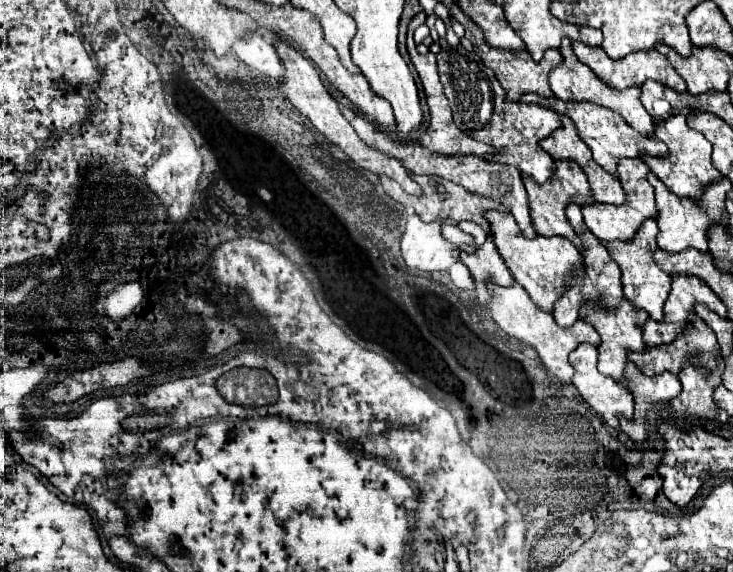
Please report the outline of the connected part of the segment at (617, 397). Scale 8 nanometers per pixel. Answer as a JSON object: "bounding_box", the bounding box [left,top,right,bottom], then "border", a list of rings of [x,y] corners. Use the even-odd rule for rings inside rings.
{"bounding_box":[569,344,633,428],"border":[[[579,344],[577,350],[573,350],[569,354],[569,364],[575,368],[573,384],[581,392],[583,400],[591,408],[595,408],[611,428],[619,428],[619,420],[617,420],[619,414],[625,416],[625,418],[631,418],[633,416],[633,396],[631,396],[631,392],[629,390],[623,390],[623,386],[619,386],[619,382],[615,382],[613,378],[603,376],[597,370],[597,348],[595,346],[591,346],[591,344]]]}

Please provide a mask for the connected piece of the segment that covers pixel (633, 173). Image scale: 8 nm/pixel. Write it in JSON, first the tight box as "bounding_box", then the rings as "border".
{"bounding_box":[581,158,657,242],"border":[[[621,158],[617,178],[625,192],[623,206],[611,206],[611,204],[599,204],[599,202],[595,202],[595,206],[581,206],[587,230],[591,230],[601,242],[631,240],[635,236],[635,232],[639,230],[639,226],[643,224],[643,220],[657,218],[655,194],[653,194],[653,186],[647,182],[647,172],[649,172],[647,164],[641,158],[625,158],[625,160]]]}

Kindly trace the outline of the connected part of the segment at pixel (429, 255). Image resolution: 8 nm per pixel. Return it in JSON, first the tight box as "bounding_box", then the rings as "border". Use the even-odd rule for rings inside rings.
{"bounding_box":[401,216,459,272],"border":[[[411,216],[401,238],[401,254],[409,268],[421,272],[449,270],[459,260],[459,248],[441,236],[441,222],[423,222]]]}

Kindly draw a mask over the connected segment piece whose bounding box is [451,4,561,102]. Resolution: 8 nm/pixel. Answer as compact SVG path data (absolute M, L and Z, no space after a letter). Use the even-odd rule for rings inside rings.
M456 4L451 5L451 15L455 20L459 20L459 22L465 26L465 38L477 48L477 52L479 52L481 58L483 58L483 62L485 62L489 68L493 68L493 72L495 72L497 80L501 82L501 86L505 88L509 100L517 102L519 96L525 94L525 92L537 92L539 96L545 96L545 98L551 98L551 96L553 96L553 92L551 92L551 88L549 88L549 82L547 82L547 76L549 76L551 68L555 68L557 64L561 64L561 54L559 54L559 50L547 50L547 54L543 56L543 60L541 60L541 62L535 62L525 50L519 52L519 54L515 54L515 52L509 52L509 50L491 48L491 46L487 46L487 40L483 38L483 32L479 30L479 26L475 26L475 22L471 22L471 18L467 18L467 14L463 14Z

